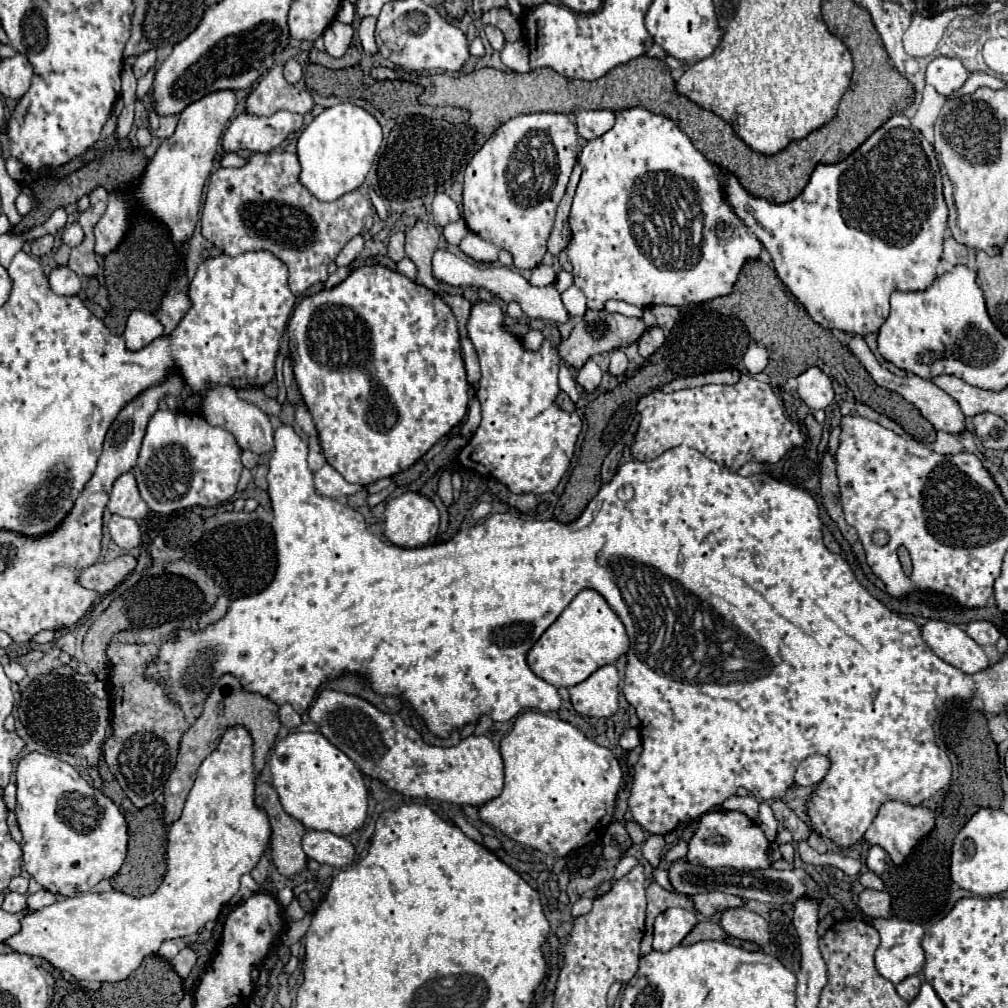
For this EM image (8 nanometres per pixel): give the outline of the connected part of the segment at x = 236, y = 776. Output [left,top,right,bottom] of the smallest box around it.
[4,726,270,982]

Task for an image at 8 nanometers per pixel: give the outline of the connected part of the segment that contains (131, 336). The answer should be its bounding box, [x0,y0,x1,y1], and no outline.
[124,310,164,350]

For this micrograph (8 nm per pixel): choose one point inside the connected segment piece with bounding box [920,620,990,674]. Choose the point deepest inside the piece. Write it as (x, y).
(947, 641)

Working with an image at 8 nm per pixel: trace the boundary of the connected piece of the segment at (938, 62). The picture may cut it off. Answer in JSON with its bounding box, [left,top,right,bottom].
[926,56,968,96]

